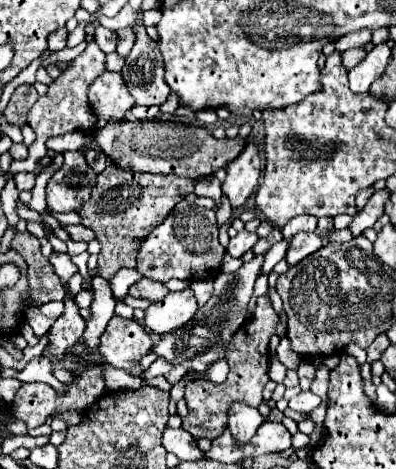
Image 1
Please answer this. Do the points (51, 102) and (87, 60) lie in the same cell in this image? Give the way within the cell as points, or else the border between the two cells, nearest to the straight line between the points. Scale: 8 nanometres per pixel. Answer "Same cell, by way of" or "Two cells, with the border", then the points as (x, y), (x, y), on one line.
Same cell, by way of (65, 84), (77, 67)

